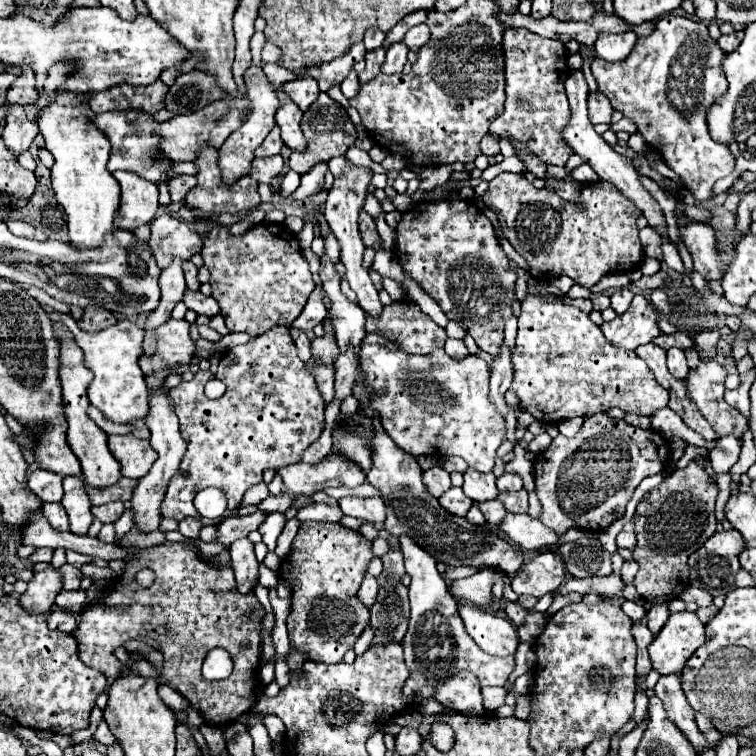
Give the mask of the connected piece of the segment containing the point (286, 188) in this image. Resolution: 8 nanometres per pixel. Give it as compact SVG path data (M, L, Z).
M290 170L290 172L284 176L280 190L282 190L282 194L284 194L284 196L290 196L290 194L298 188L298 184L300 184L300 174L298 174L298 172L294 172L294 170Z

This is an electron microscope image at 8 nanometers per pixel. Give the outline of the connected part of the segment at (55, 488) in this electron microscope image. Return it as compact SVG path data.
M34 470L28 478L30 490L42 500L42 502L60 502L62 500L62 476L46 470Z

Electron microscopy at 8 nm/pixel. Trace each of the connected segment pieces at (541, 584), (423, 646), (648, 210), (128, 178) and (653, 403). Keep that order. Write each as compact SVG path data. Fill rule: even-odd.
M546 550L538 554L532 562L522 566L520 572L514 574L512 590L516 594L528 594L528 596L542 598L544 594L558 590L558 586L564 580L566 580L566 572L564 572L562 558L556 552Z
M408 536L400 538L400 550L404 554L406 572L412 578L412 582L410 582L410 626L408 626L408 632L402 640L404 662L410 670L410 678L406 680L406 686L402 688L402 694L408 700L408 706L416 708L420 702L434 698L434 684L440 684L442 680L448 680L450 676L464 672L464 670L476 674L480 686L504 686L510 672L514 670L514 656L490 656L490 654L482 652L482 648L478 648L478 644L474 644L474 640L464 630L464 624L462 624L458 610L456 610L456 600L450 594L444 578L436 570L436 560L428 552L424 552L418 544L414 544L414 540L410 540Z
M574 70L570 74L570 78L566 79L565 90L568 100L570 100L570 110L572 110L572 116L568 120L568 124L562 128L562 138L564 142L574 150L574 154L578 154L580 158L584 158L586 164L590 164L596 174L600 176L600 180L606 180L610 184L614 184L626 198L630 198L636 208L642 210L642 214L646 216L648 224L654 226L658 230L658 234L666 234L666 220L664 220L664 214L658 206L658 202L646 192L646 188L640 184L638 180L638 172L634 170L632 166L632 160L628 160L624 154L618 154L600 134L594 132L594 126L592 122L588 120L588 86L586 86L586 80L582 76L582 70Z
M118 170L112 174L122 188L120 210L116 216L116 226L124 230L136 230L148 224L158 210L158 186L140 178L134 172Z
M532 294L524 298L522 312L518 316L518 336L512 354L512 366L514 380L510 388L518 396L520 408L544 424L556 424L560 420L586 416L592 412L606 412L614 406L622 408L624 412L646 416L652 416L658 408L668 406L668 390L656 382L650 368L646 368L646 362L636 352L612 346L586 312L562 304L562 300L546 302Z

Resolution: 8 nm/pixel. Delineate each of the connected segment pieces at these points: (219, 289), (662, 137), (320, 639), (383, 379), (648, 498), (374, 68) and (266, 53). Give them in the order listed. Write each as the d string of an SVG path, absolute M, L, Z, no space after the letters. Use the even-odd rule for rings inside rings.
M260 222L252 226L242 236L232 236L228 228L214 226L210 234L202 242L202 258L206 268L210 270L210 286L212 296L220 304L220 314L226 320L226 328L230 332L246 332L250 336L260 336L262 332L270 330L272 326L292 326L292 322L302 312L310 292L316 288L312 280L312 272L308 268L308 262L302 256L298 236L292 234L286 226L280 224L266 224Z
M666 14L656 22L656 30L650 36L636 40L626 60L618 64L610 64L602 58L592 60L592 74L598 82L598 90L606 98L610 98L616 110L620 110L626 118L630 118L636 124L644 142L656 154L660 154L660 158L668 164L668 168L672 168L680 176L682 186L688 192L692 192L698 208L704 208L702 204L714 198L716 180L736 172L734 154L728 150L728 146L714 142L706 124L706 112L710 104L714 104L714 100L724 96L728 88L726 76L722 72L724 56L726 54L722 52L722 48L718 48L718 42L708 36L708 28L704 22L694 22L684 16Z
M310 522L300 526L292 542L292 552L282 560L278 574L282 580L286 580L292 586L292 612L286 622L290 644L308 652L314 662L324 662L324 664L342 662L342 656L354 646L356 638L368 626L368 608L360 602L358 588L362 584L362 578L366 576L366 568L372 558L374 554L370 552L370 540L366 540L356 530L344 528L334 522L330 524Z
M364 344L354 396L358 400L370 396L364 404L378 412L382 428L404 452L438 458L460 456L470 468L492 472L496 450L506 440L508 428L504 416L490 404L488 382L488 364L472 354L454 360L444 350L414 356L380 344Z
M691 461L685 468L674 470L660 486L650 490L638 504L636 508L636 538L638 544L632 550L634 560L638 562L640 570L634 578L634 586L638 594L650 602L650 604L660 604L660 602L670 602L672 598L680 596L688 588L688 556L698 550L716 530L716 516L714 516L714 502L718 496L718 484L706 474L704 468L699 467L696 462Z
M378 48L374 52L366 52L366 70L360 74L360 84L366 84L370 78L380 74L384 60L384 48Z
M266 42L262 48L262 62L280 64L282 62L282 50L278 46L274 46L272 42Z

